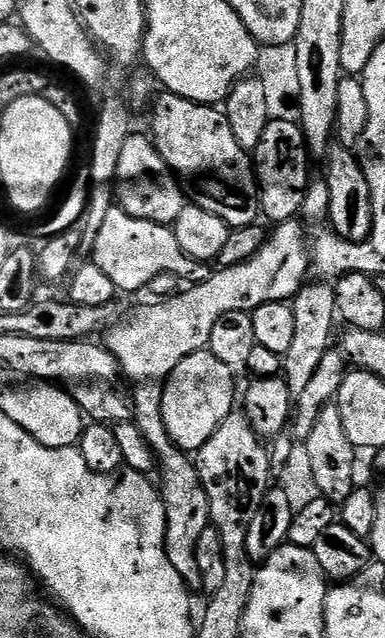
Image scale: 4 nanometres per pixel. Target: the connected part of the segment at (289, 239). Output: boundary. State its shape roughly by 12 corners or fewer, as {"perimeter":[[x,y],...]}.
{"perimeter":[[306,224],[104,332],[156,457],[166,557],[190,590],[208,494],[164,426],[166,381],[220,314],[290,302],[307,283]]}

